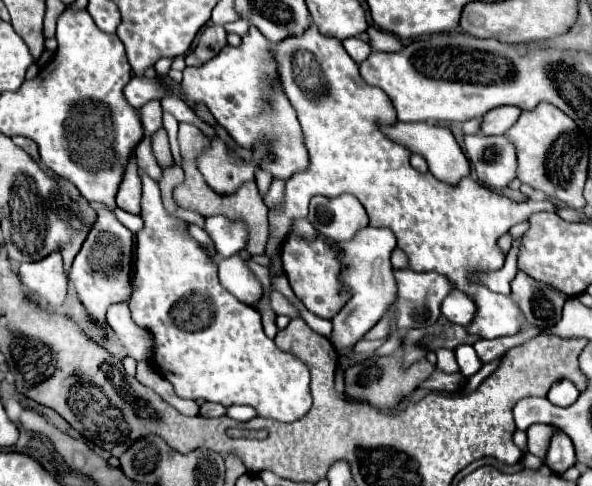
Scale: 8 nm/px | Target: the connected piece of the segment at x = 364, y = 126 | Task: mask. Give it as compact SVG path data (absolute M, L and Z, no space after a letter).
M314 22L304 34L288 36L282 42L272 44L270 50L278 64L282 90L298 114L310 164L304 172L286 180L284 208L268 214L270 238L266 256L274 258L276 248L290 230L290 222L308 214L312 196L322 194L332 198L348 192L366 208L370 226L390 228L394 232L398 248L410 258L410 270L446 274L456 290L472 294L474 302L478 302L478 314L468 326L472 334L480 334L482 338L516 334L524 322L518 304L510 296L492 294L486 286L472 284L468 274L472 270L502 268L506 254L496 240L534 212L554 212L556 206L550 200L532 198L520 204L512 202L470 176L452 186L436 180L430 172L422 174L414 170L410 166L410 150L380 132L380 122L396 122L396 110L386 92L366 84L358 64L348 56L342 42L320 34Z

